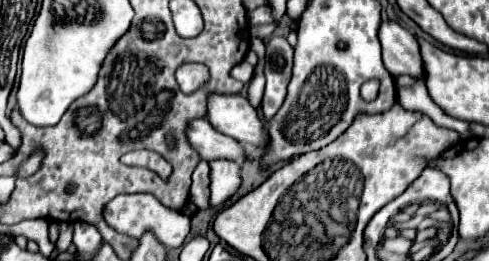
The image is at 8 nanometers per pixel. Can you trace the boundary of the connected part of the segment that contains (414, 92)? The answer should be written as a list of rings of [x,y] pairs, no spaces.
[[[415,83],[411,87],[399,87],[397,89],[397,99],[401,101],[401,105],[405,109],[419,109],[423,111],[425,115],[429,115],[439,127],[445,127],[445,129],[453,129],[457,131],[461,137],[469,137],[469,123],[467,121],[461,121],[461,119],[453,119],[449,117],[443,109],[439,109],[431,97],[427,95],[427,89],[425,85]]]

